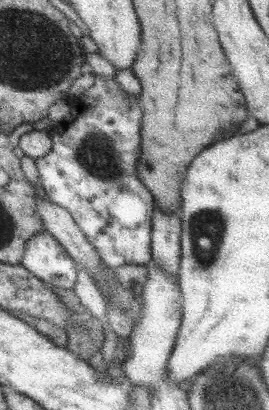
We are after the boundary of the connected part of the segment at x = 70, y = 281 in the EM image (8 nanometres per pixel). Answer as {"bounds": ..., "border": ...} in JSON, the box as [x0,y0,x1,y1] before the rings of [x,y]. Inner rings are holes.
{"bounds":[23,230,78,290],"border":[[[49,230],[31,239],[23,266],[54,288],[74,290],[78,284],[78,262]]]}

